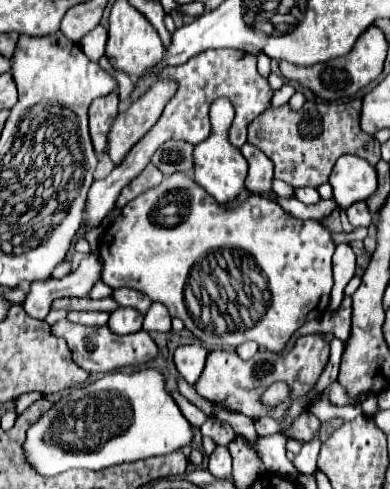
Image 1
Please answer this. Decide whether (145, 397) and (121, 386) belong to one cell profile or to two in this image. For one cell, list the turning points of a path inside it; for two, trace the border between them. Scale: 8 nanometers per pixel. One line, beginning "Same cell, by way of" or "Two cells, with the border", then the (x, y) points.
Same cell, by way of (132, 388)

